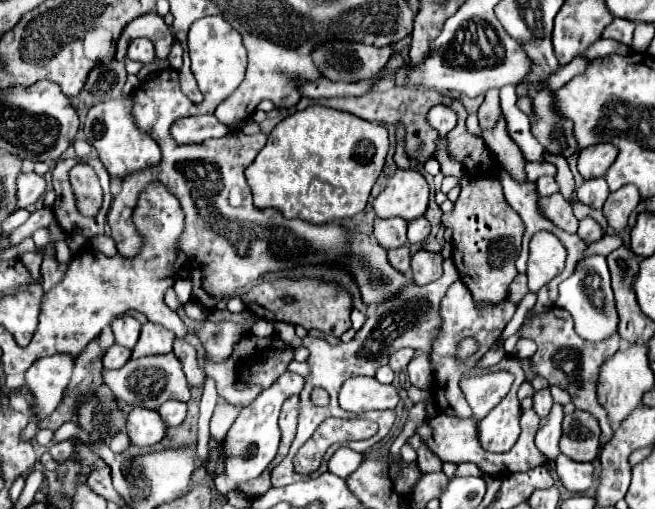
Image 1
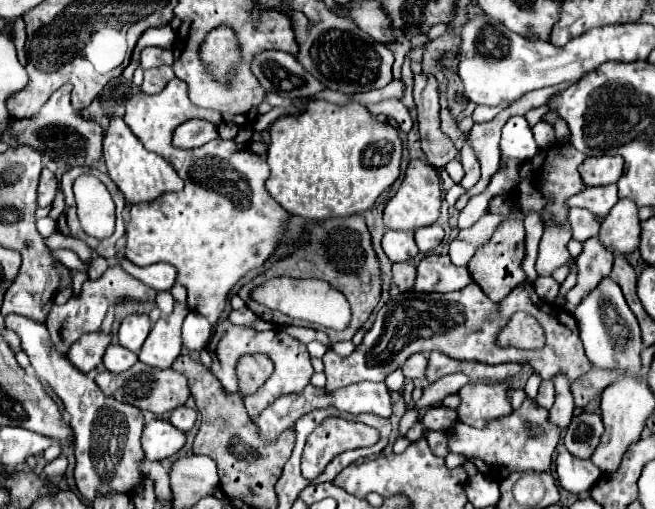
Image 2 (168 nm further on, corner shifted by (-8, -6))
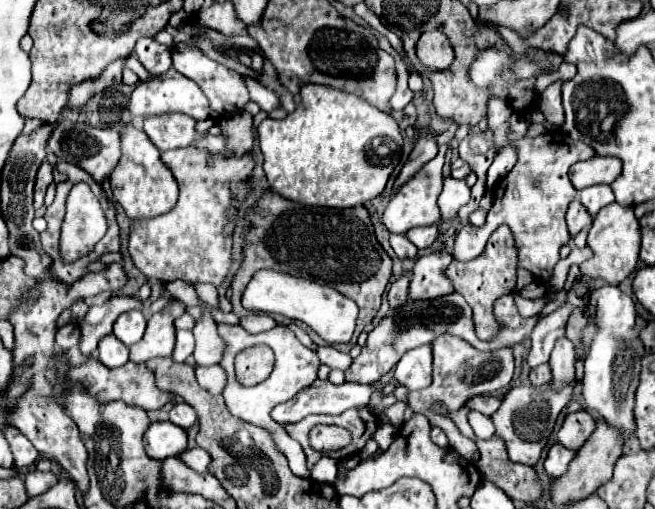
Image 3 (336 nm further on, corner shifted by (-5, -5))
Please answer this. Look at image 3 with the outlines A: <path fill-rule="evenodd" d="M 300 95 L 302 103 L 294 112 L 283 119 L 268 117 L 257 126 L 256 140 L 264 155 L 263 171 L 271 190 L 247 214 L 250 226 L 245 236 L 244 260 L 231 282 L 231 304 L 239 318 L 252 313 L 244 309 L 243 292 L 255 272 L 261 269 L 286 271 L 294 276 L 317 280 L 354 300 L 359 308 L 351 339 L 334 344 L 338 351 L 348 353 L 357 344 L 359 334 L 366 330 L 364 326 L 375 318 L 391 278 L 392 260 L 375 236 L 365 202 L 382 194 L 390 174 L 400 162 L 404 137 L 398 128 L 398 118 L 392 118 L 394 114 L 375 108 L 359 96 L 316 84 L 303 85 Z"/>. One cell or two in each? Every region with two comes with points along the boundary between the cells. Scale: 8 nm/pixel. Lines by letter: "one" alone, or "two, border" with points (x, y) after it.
A: two, border (270, 190), (304, 205), (337, 208), (346, 208), (358, 204), (364, 205)

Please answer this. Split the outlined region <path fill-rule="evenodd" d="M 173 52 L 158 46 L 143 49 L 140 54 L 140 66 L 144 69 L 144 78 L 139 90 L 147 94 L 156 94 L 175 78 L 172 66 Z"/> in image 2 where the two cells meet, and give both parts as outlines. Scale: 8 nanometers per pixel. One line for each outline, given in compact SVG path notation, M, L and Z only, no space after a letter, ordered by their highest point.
M158 46L147 47L140 54L140 66L144 70L161 66L173 66L173 62L172 50Z
M161 66L144 70L144 78L139 90L147 94L159 93L175 77L172 66Z

